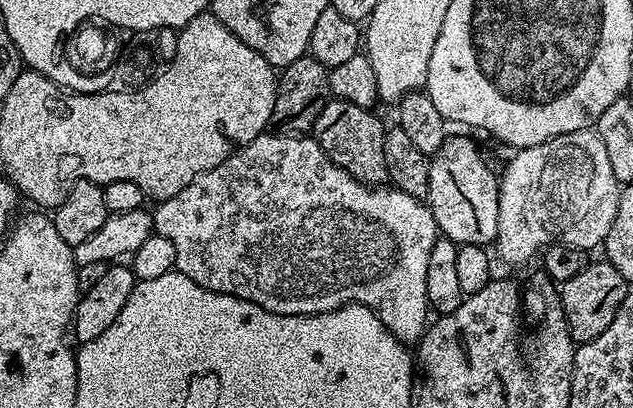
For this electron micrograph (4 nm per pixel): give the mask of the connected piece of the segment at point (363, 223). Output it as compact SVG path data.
M266 132L251 140L245 146L239 146L233 153L215 168L203 172L183 192L156 203L157 210L152 211L153 229L159 236L167 236L175 244L176 269L183 276L195 280L211 292L235 296L276 314L322 314L337 310L340 306L360 304L369 306L385 325L406 344L413 344L420 339L430 321L431 307L427 296L427 260L431 260L431 248L439 234L433 224L433 213L422 199L407 196L396 188L370 188L364 182L355 180L343 168L339 168L323 152L313 136L294 136L280 132Z

